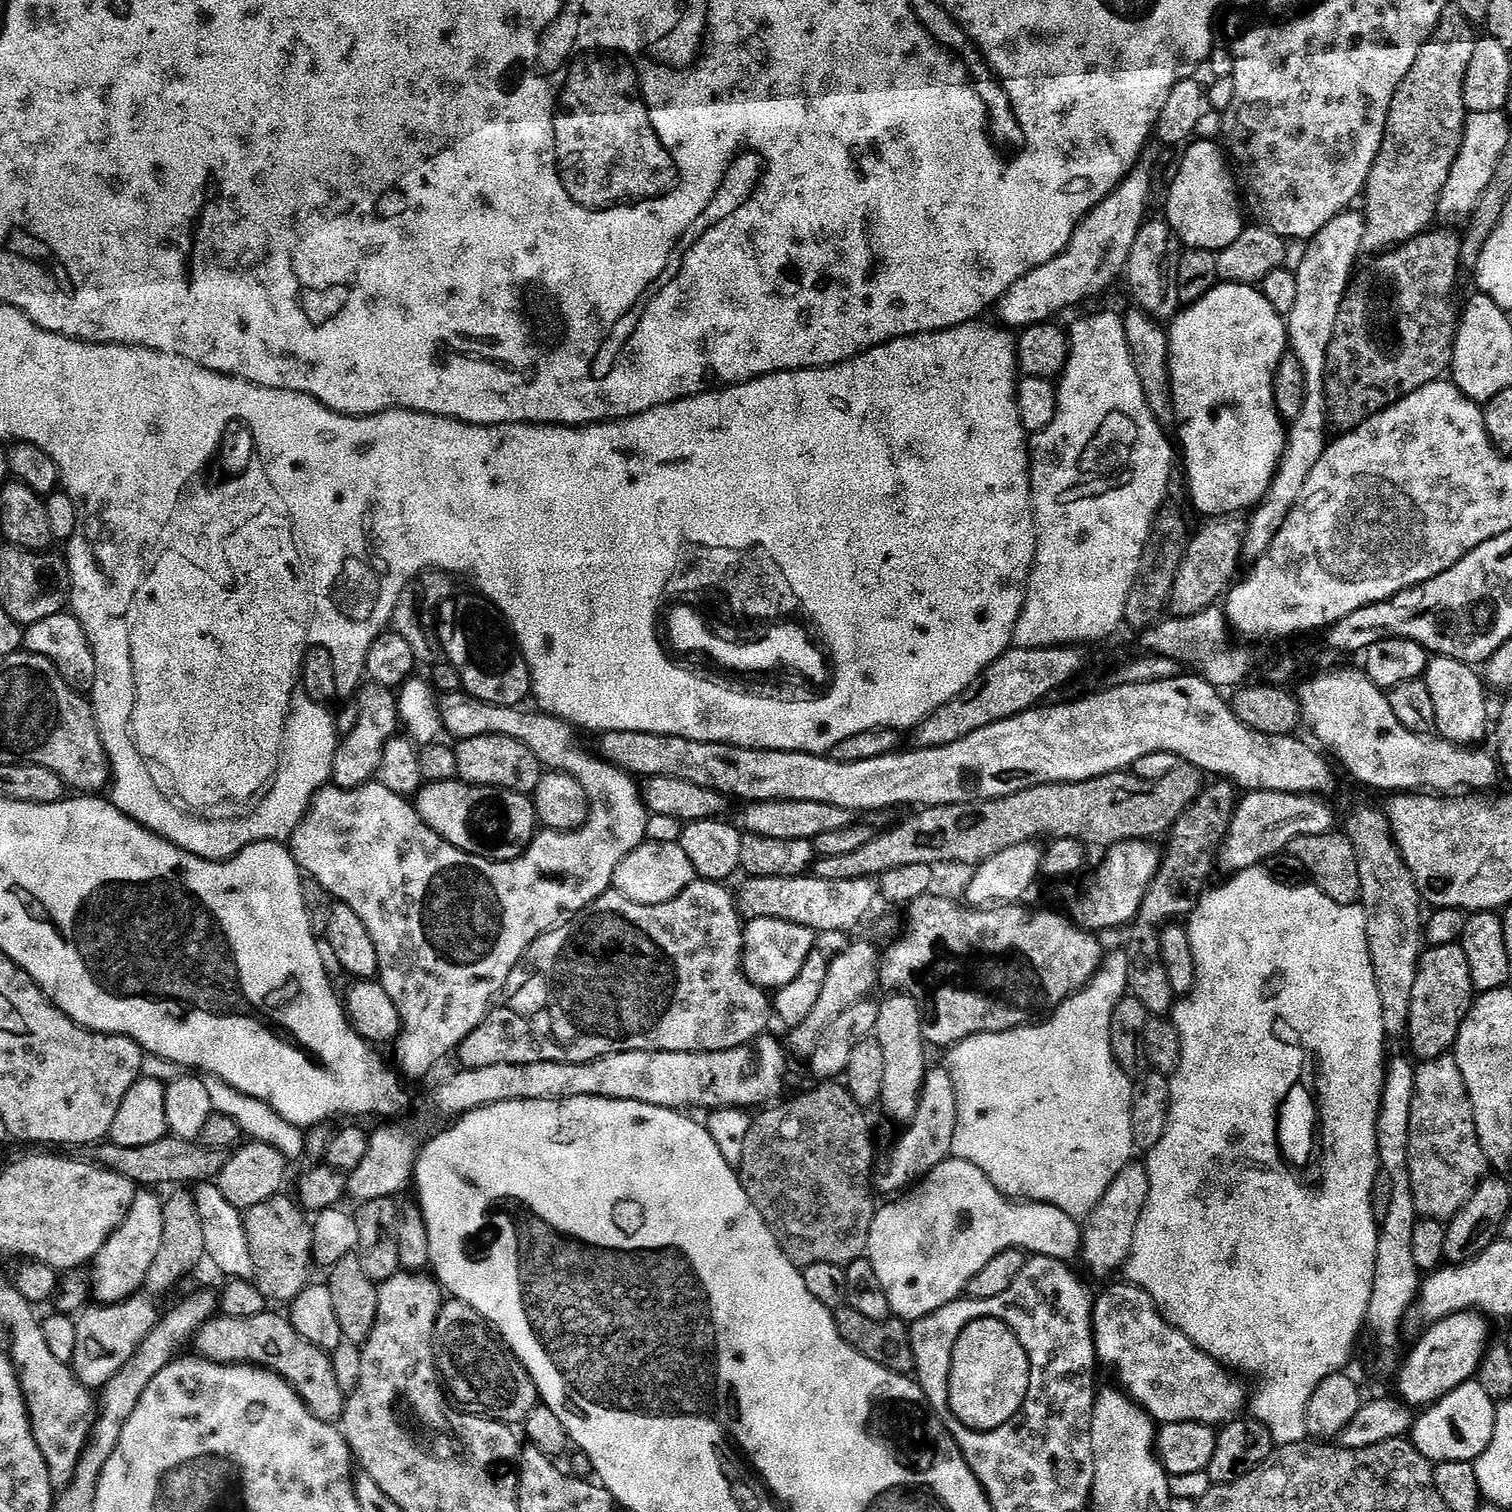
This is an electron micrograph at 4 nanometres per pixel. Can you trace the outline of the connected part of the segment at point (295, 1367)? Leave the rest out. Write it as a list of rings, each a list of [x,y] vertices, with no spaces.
[[[265,1310],[254,1318],[230,1318],[223,1314],[209,1319],[208,1323],[196,1333],[194,1345],[201,1357],[205,1360],[212,1360],[215,1364],[250,1364],[253,1366],[265,1366],[274,1368],[279,1366],[285,1380],[289,1381],[297,1394],[304,1400],[304,1405],[312,1411],[319,1420],[325,1420],[328,1424],[336,1424],[343,1417],[346,1395],[338,1386],[335,1378],[335,1368],[332,1365],[332,1356],[307,1341],[302,1334],[292,1325],[287,1315],[275,1316],[272,1310]]]

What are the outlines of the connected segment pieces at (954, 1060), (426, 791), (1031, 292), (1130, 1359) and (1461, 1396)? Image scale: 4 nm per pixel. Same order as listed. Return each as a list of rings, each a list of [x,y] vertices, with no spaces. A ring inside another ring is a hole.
[[[1120,950],[1120,952],[1109,951],[1107,955],[1100,962],[1100,968],[1093,974],[1092,979],[1088,981],[1077,992],[1073,992],[1068,999],[1062,1001],[1057,1008],[1045,1019],[1043,1022],[1032,1022],[1022,1028],[1011,1028],[1005,1032],[987,1032],[986,1034],[978,1034],[977,1036],[971,1036],[965,1040],[960,1040],[956,1044],[951,1045],[950,1051],[952,1052],[948,1056],[946,1061],[946,1067],[948,1072],[952,1076],[954,1082],[954,1090],[956,1091],[956,1101],[958,1102],[958,1122],[956,1123],[956,1129],[954,1130],[954,1142],[952,1143],[952,1156],[957,1160],[965,1160],[970,1162],[974,1166],[978,1166],[978,1170],[982,1170],[982,1174],[986,1174],[990,1178],[990,1182],[994,1182],[994,1186],[1000,1191],[1003,1196],[1009,1198],[1015,1198],[1020,1202],[1035,1202],[1038,1204],[1053,1204],[1058,1206],[1058,1210],[1062,1210],[1066,1214],[1077,1218],[1087,1217],[1098,1206],[1098,1202],[1106,1194],[1108,1187],[1114,1182],[1114,1178],[1122,1171],[1127,1164],[1133,1163],[1134,1156],[1132,1152],[1137,1151],[1136,1143],[1134,1142],[1134,1126],[1132,1125],[1132,1085],[1134,1083],[1133,1077],[1127,1076],[1122,1070],[1122,1066],[1118,1066],[1118,1062],[1114,1058],[1112,1053],[1112,1043],[1110,1042],[1110,1022],[1112,1021],[1112,1015],[1114,1010],[1118,1006],[1118,1002],[1124,999],[1128,992],[1128,954],[1127,951]]]
[[[459,778],[437,784],[425,783],[414,797],[414,807],[426,822],[426,826],[430,826],[430,830],[434,830],[446,842],[450,842],[450,846],[493,862],[523,856],[526,849],[532,845],[532,839],[538,835],[536,805],[532,803],[531,795],[511,792],[505,788],[466,784]]]
[[[1156,144],[1145,147],[1141,160],[1128,172],[1123,182],[1084,216],[1067,248],[1050,262],[1028,272],[1006,290],[994,305],[994,313],[1003,327],[1023,330],[1047,323],[1055,319],[1056,314],[1098,295],[1119,275],[1123,275],[1133,240],[1148,216],[1146,210],[1152,190],[1152,166],[1157,164],[1160,151],[1161,147]]]
[[[1121,1282],[1116,1284],[1113,1288],[1105,1290],[1101,1296],[1095,1297],[1092,1305],[1092,1333],[1094,1334],[1094,1342],[1096,1343],[1096,1358],[1101,1365],[1104,1364],[1110,1371],[1116,1375],[1115,1383],[1119,1385],[1121,1389],[1127,1395],[1131,1396],[1153,1421],[1159,1422],[1161,1425],[1177,1424],[1178,1422],[1194,1422],[1195,1424],[1211,1424],[1213,1426],[1223,1426],[1228,1423],[1229,1420],[1237,1419],[1241,1415],[1240,1412],[1244,1408],[1244,1384],[1236,1376],[1231,1376],[1229,1369],[1225,1367],[1219,1360],[1214,1359],[1210,1354],[1203,1352],[1198,1346],[1194,1346],[1194,1342],[1190,1342],[1190,1338],[1184,1332],[1177,1330],[1169,1320],[1160,1312],[1160,1309],[1156,1307],[1156,1303],[1150,1298],[1148,1292],[1143,1292],[1141,1288],[1137,1288],[1135,1284],[1129,1284],[1127,1282]]]
[[[1469,1382],[1421,1411],[1413,1421],[1410,1439],[1418,1452],[1433,1464],[1441,1460],[1473,1463],[1493,1440],[1495,1425],[1495,1399],[1480,1383]]]

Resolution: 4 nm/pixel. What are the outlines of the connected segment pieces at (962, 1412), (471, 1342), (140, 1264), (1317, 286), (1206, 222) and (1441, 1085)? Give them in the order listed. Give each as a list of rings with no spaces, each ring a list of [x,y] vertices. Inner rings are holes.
[[[982,1318],[978,1322],[970,1322],[970,1326],[966,1326],[966,1330],[962,1330],[962,1334],[954,1346],[954,1354],[950,1357],[949,1364],[952,1365],[948,1368],[948,1404],[952,1407],[951,1415],[955,1417],[955,1419],[961,1420],[962,1423],[966,1426],[970,1426],[975,1432],[989,1432],[1020,1415],[1020,1407],[1026,1398],[1026,1394],[1030,1390],[1030,1358],[1022,1346],[1019,1335],[1017,1335],[1009,1325],[1003,1324],[1003,1322],[994,1318]]]
[[[458,1299],[449,1300],[449,1304],[447,1301],[440,1309],[432,1339],[436,1371],[447,1395],[473,1416],[499,1420],[509,1426],[523,1425],[525,1418],[538,1406],[532,1375],[501,1343],[497,1333],[484,1325],[486,1317],[481,1312]]]
[[[139,1189],[131,1203],[126,1218],[116,1228],[114,1234],[103,1244],[92,1261],[90,1268],[90,1292],[93,1299],[101,1305],[119,1304],[129,1297],[137,1295],[147,1283],[155,1256],[162,1246],[164,1203],[161,1197],[151,1189]]]
[[[1341,214],[1318,234],[1307,241],[1308,249],[1300,260],[1300,265],[1295,265],[1294,271],[1298,282],[1298,298],[1294,302],[1294,310],[1286,317],[1288,325],[1288,343],[1290,350],[1302,362],[1302,374],[1306,376],[1306,398],[1302,405],[1302,414],[1294,418],[1286,428],[1286,468],[1288,464],[1288,501],[1289,505],[1298,502],[1302,498],[1302,490],[1306,486],[1306,478],[1310,478],[1310,470],[1318,466],[1318,458],[1328,449],[1330,443],[1330,421],[1328,418],[1328,403],[1326,402],[1326,381],[1328,381],[1328,347],[1332,345],[1334,338],[1334,326],[1338,322],[1340,307],[1344,297],[1349,295],[1348,283],[1352,280],[1352,267],[1356,259],[1362,256],[1364,246],[1364,218],[1363,215]]]
[[[1196,138],[1183,152],[1180,169],[1168,188],[1167,224],[1172,228],[1173,237],[1179,243],[1181,240],[1185,249],[1220,252],[1230,246],[1230,242],[1238,242],[1246,227],[1240,213],[1242,196],[1238,191],[1237,177],[1226,159],[1225,149],[1217,141]]]
[[[1455,1055],[1426,1060],[1416,1068],[1408,1161],[1417,1213],[1441,1222],[1455,1216],[1489,1171],[1488,1155],[1480,1144],[1474,1122],[1474,1106]]]

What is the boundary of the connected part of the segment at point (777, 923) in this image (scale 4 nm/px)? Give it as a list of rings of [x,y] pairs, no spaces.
[[[778,918],[749,919],[744,924],[744,973],[758,987],[775,990],[792,982],[798,970],[806,963],[806,958],[817,947],[817,933],[802,924]]]

